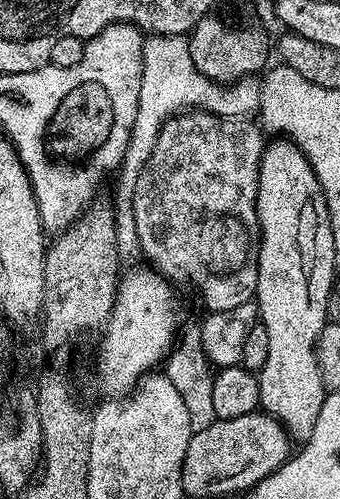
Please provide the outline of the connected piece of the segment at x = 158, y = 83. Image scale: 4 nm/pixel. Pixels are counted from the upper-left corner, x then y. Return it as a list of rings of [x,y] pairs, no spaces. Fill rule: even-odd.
[[[156,34],[147,37],[145,41],[143,41],[140,100],[136,104],[136,120],[130,129],[130,139],[128,140],[128,148],[126,149],[126,161],[123,162],[120,167],[122,179],[119,180],[114,190],[114,198],[112,197],[117,254],[121,261],[126,262],[126,260],[132,258],[140,258],[142,254],[139,248],[139,237],[136,233],[134,202],[136,180],[140,176],[144,164],[148,162],[148,156],[152,154],[152,148],[156,148],[156,136],[160,136],[162,123],[165,122],[167,118],[179,112],[189,112],[192,110],[207,110],[210,114],[224,116],[225,118],[245,118],[247,120],[254,120],[258,118],[261,91],[262,83],[254,76],[243,78],[242,81],[237,84],[219,84],[212,80],[208,80],[208,76],[201,74],[196,68],[196,64],[192,64],[189,41],[181,34]]]

